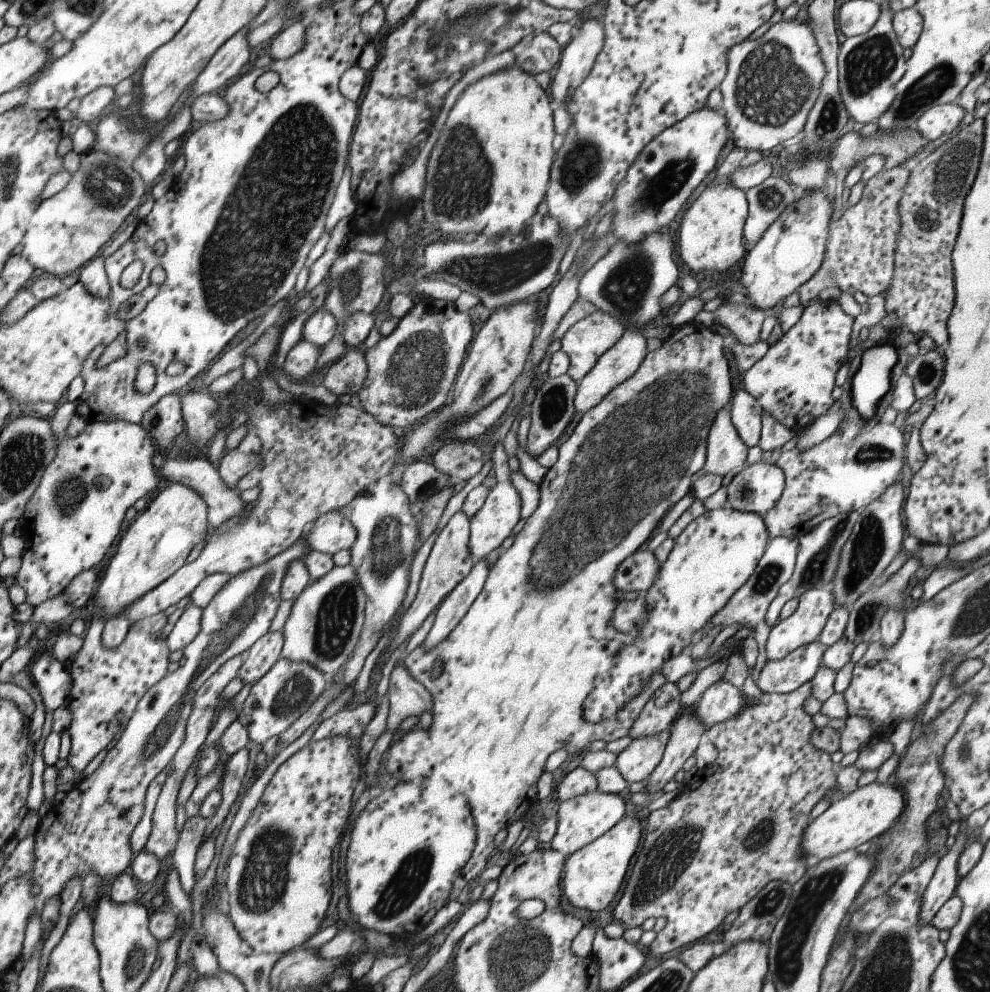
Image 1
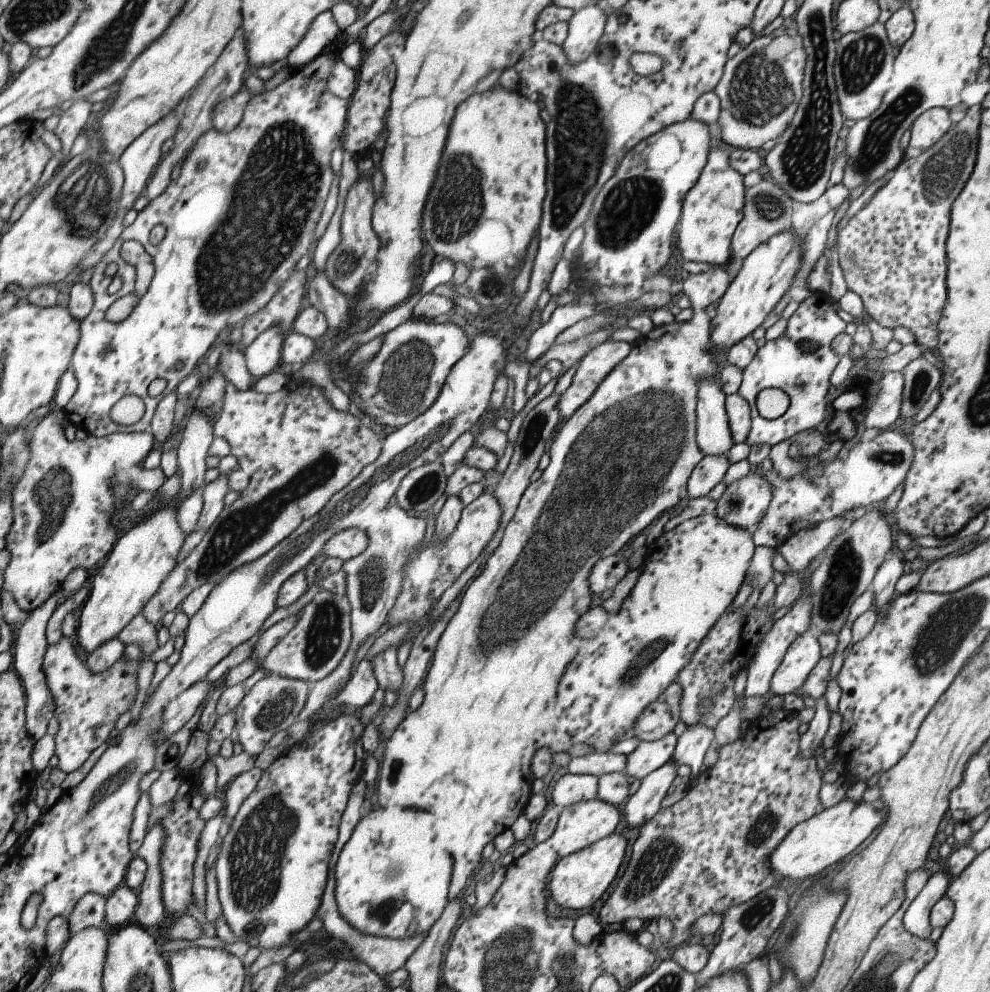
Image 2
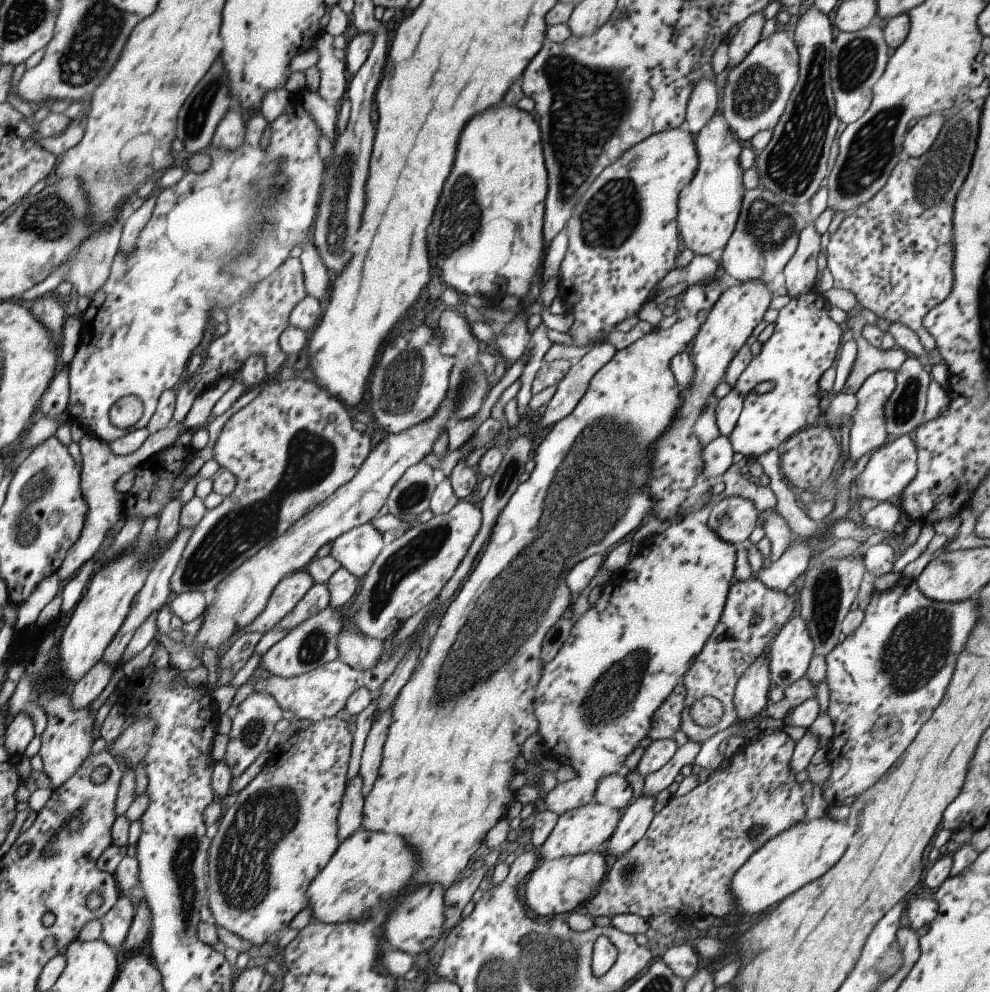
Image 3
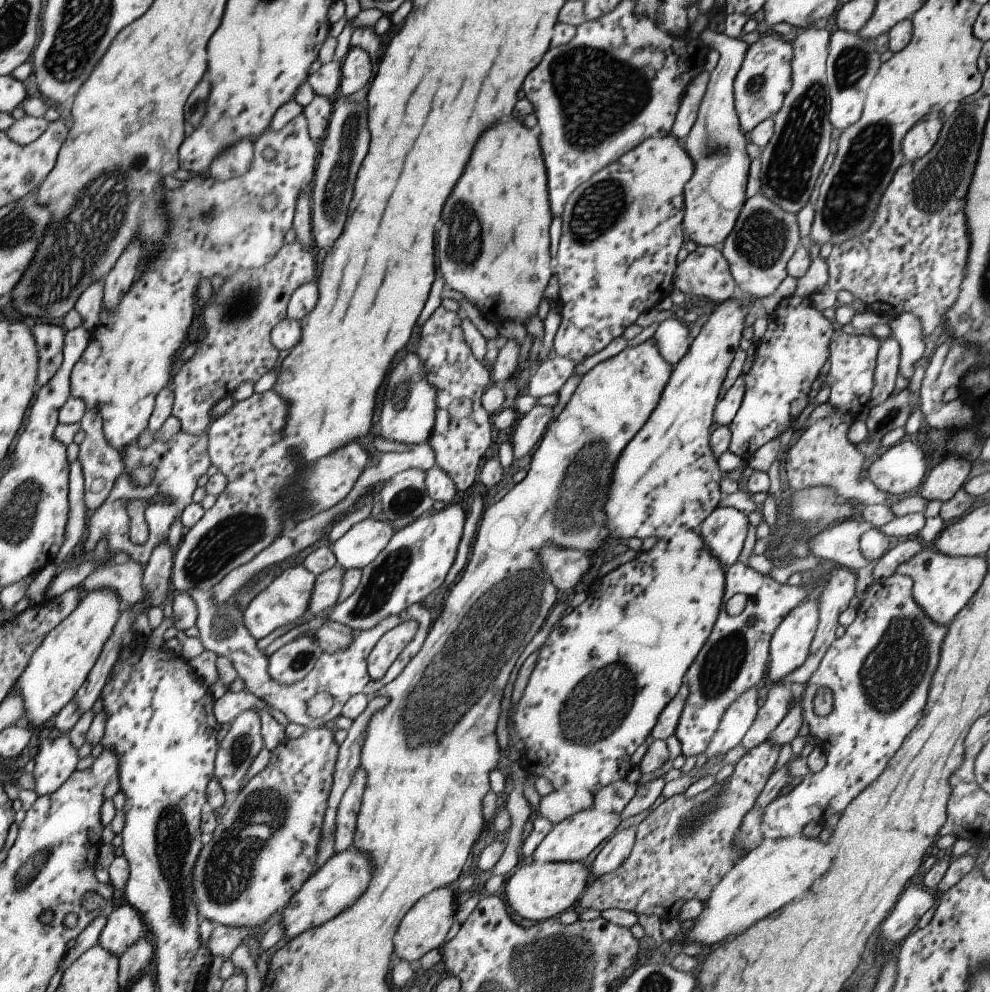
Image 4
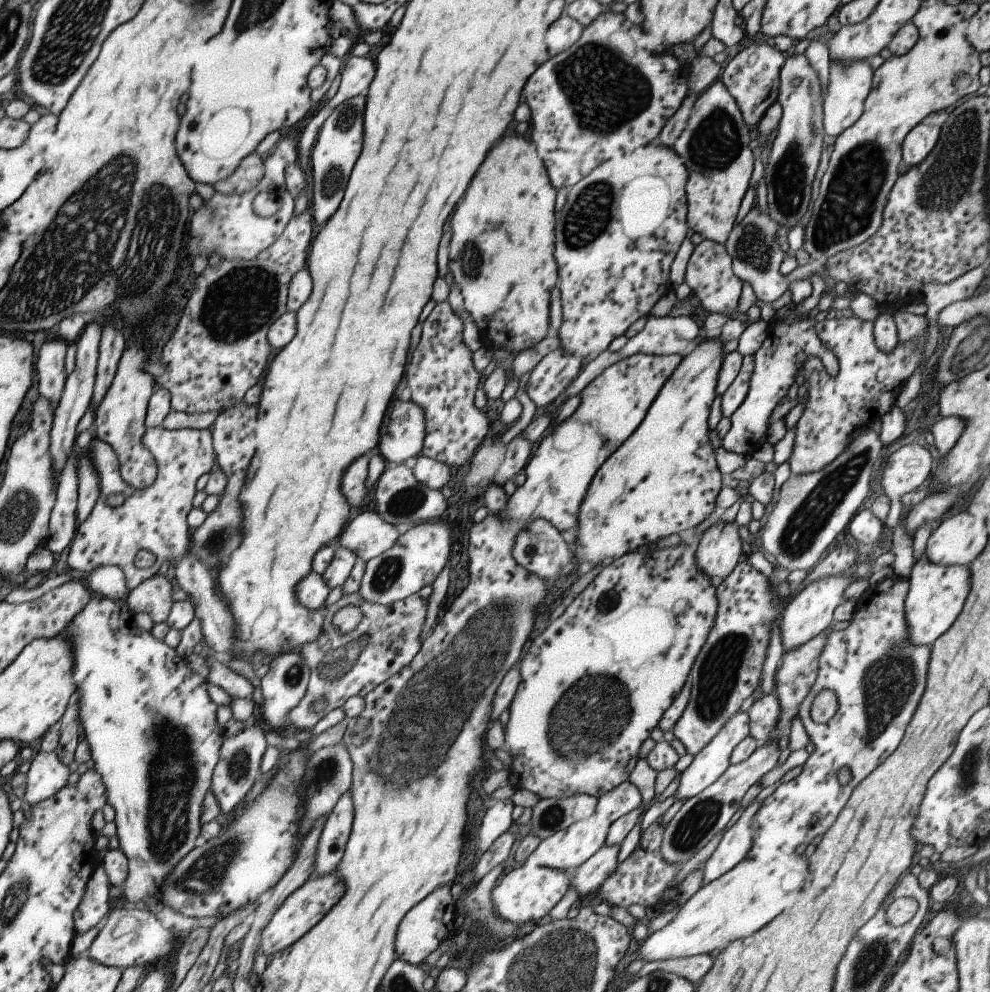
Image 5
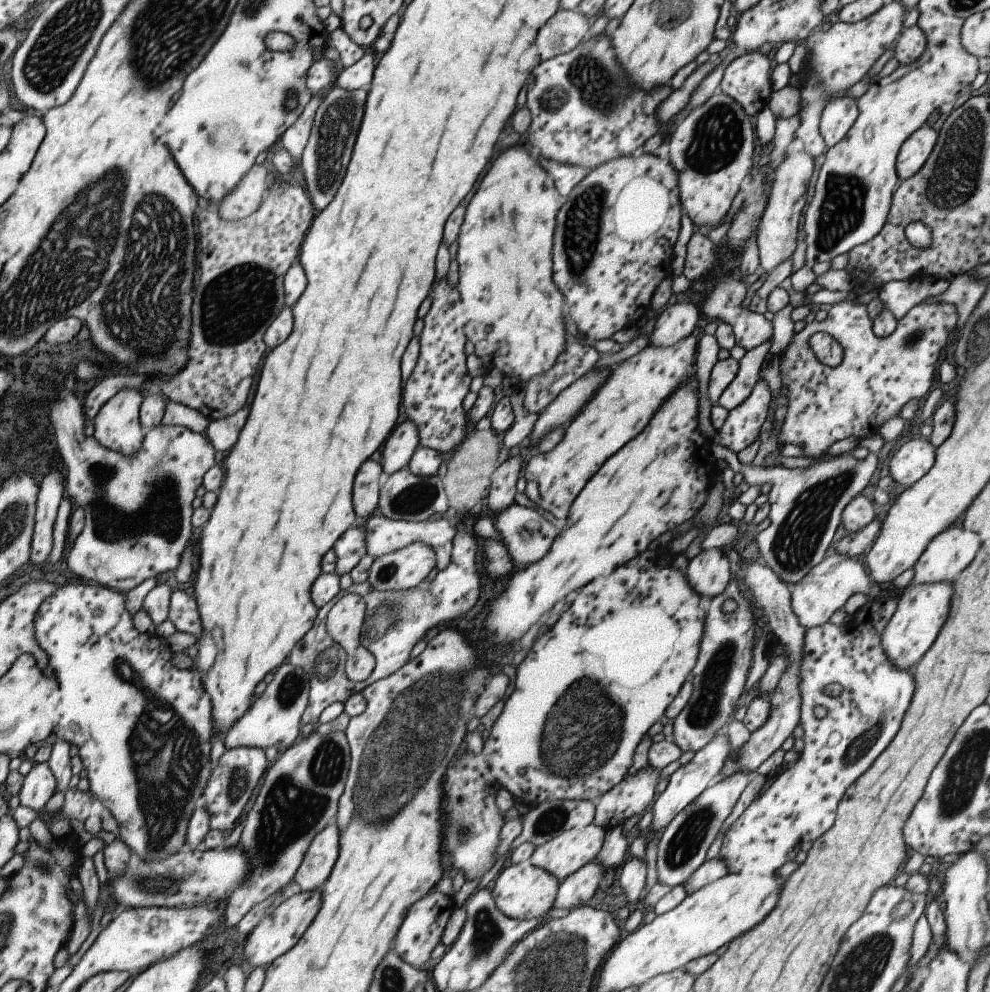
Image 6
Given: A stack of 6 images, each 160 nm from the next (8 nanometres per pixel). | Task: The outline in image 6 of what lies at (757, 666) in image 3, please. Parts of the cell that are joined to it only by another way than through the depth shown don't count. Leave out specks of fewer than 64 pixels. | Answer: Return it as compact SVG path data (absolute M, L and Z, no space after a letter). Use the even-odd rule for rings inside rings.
M726 734L715 735L702 749L694 753L687 764L679 765L668 778L663 792L657 794L651 804L652 821L650 829L656 836L684 806L687 806L705 787L709 787L719 776L721 767L730 751Z

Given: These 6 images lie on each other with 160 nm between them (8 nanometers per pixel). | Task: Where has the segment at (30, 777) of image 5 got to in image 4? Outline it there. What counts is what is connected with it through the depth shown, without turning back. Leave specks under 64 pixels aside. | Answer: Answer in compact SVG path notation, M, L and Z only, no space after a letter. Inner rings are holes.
M49 729L39 731L40 743L38 744L37 754L34 757L34 767L32 775L35 779L34 791L37 796L55 793L73 775L75 764L77 764L77 749L75 749L67 735L57 736L48 739Z

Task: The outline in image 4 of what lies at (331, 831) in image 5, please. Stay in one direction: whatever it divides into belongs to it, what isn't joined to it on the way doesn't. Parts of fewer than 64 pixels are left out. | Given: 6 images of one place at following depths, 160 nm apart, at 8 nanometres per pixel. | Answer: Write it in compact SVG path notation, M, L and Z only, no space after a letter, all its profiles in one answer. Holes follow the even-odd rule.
M358 765L354 770L351 782L340 798L336 808L334 852L345 850L353 842L357 813L365 788L366 772Z

